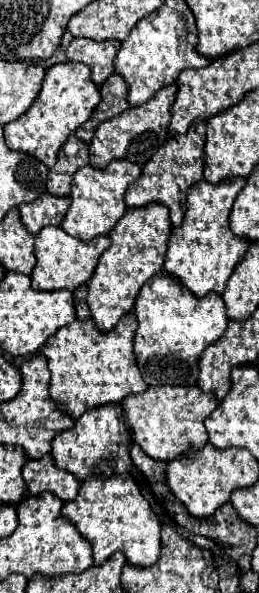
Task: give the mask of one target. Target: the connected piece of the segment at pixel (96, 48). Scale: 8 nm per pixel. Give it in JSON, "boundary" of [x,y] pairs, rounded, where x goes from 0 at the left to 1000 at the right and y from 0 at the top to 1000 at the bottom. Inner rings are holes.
{"boundary":[[[286,64],[255,81],[255,98],[270,105],[317,105],[347,115],[347,132],[363,142],[394,142],[425,125],[440,125],[440,98],[456,91],[463,71],[409,67],[363,71],[340,64]]]}

